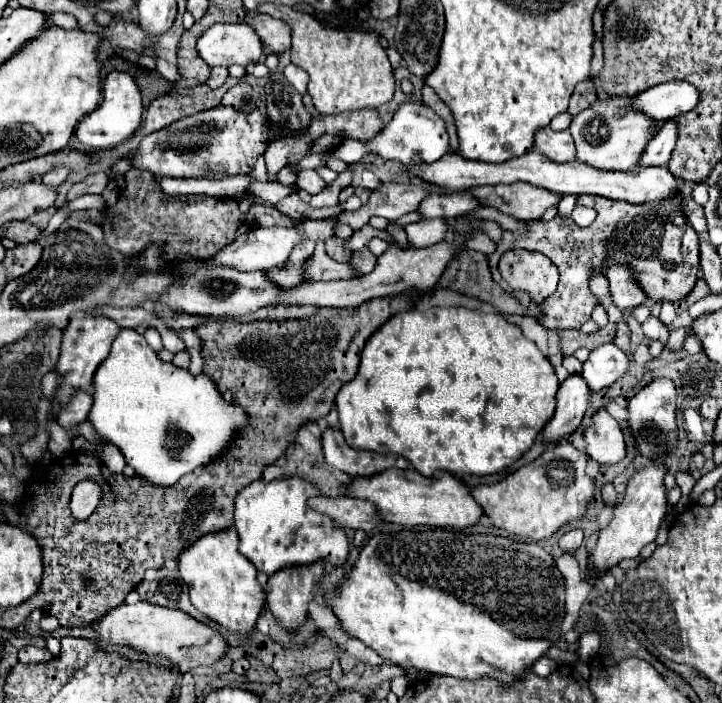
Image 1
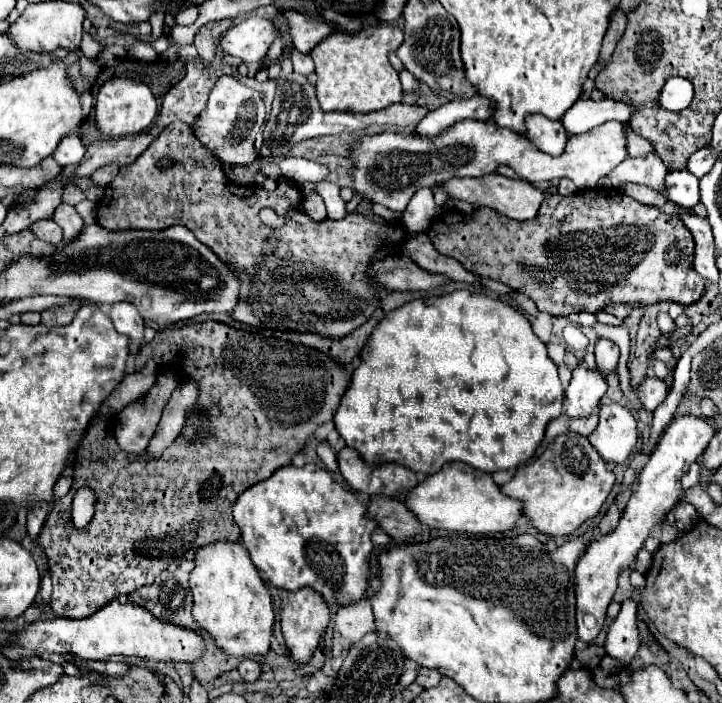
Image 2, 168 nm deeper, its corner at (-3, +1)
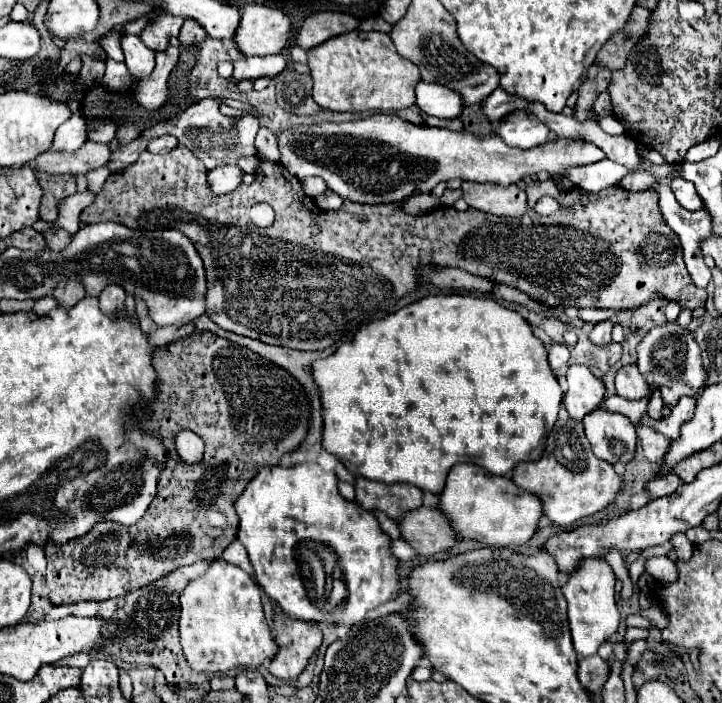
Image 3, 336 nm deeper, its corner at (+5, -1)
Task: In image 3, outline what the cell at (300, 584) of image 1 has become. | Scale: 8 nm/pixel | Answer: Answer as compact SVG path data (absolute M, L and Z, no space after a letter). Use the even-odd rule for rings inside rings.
M275 610L275 642L279 644L279 654L269 664L269 672L279 680L295 680L307 666L309 658L321 646L321 630L313 622L299 622L283 614L283 610Z

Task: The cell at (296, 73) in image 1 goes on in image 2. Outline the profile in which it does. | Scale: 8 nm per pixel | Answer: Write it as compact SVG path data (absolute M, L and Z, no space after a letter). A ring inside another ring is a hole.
M291 52L291 60L293 60L293 70L297 72L297 74L303 74L303 76L307 76L307 74L311 74L313 72L313 60L311 60L311 56L309 54L301 54L301 52Z

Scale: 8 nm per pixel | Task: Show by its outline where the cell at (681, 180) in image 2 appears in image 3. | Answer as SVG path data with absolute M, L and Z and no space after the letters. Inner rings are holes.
M673 180L673 194L677 196L679 204L687 210L699 210L703 208L703 200L701 196L697 194L693 182L687 182L687 180Z

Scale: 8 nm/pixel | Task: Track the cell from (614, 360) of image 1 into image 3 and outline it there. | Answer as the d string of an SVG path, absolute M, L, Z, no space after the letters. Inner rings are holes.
M611 320L599 322L599 324L595 324L595 328L591 330L589 338L591 338L591 342L597 344L597 346L609 346L609 344L611 344L611 330L613 330L613 322L611 322Z

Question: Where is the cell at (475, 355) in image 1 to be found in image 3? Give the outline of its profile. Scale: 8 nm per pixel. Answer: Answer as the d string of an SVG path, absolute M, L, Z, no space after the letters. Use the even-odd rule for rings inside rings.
M459 294L427 296L423 300L417 300L405 308L397 310L395 314L389 314L381 320L361 326L357 330L355 340L341 344L331 356L315 360L311 364L311 372L313 372L313 380L319 388L321 406L323 406L323 438L321 438L323 448L327 452L335 454L343 462L343 466L353 474L359 474L369 480L385 482L385 484L395 484L395 482L413 484L421 490L429 490L431 494L443 492L443 484L445 484L445 478L447 478L451 466L455 466L459 462L471 460L473 464L483 466L489 472L503 476L509 470L513 470L513 466L517 466L519 462L539 460L545 450L547 434L555 426L557 412L559 412L559 406L563 400L563 390L547 364L547 350L545 350L543 342L533 334L531 324L519 312L501 306L499 302L495 302L491 298L473 298L473 296L459 296Z

